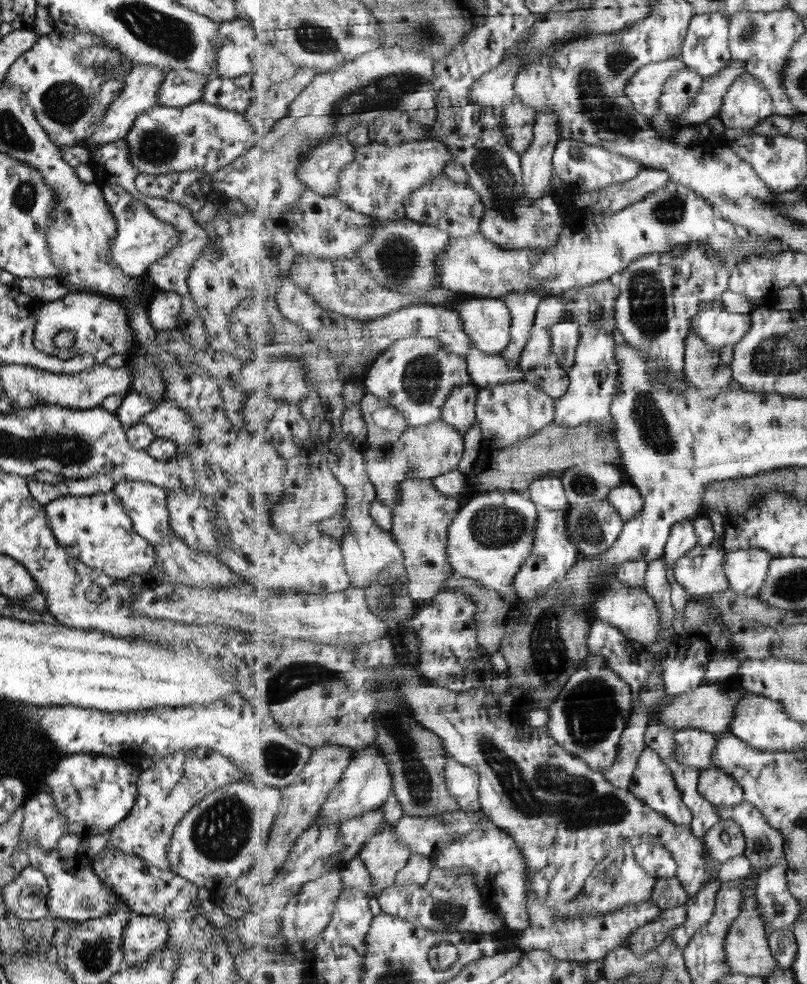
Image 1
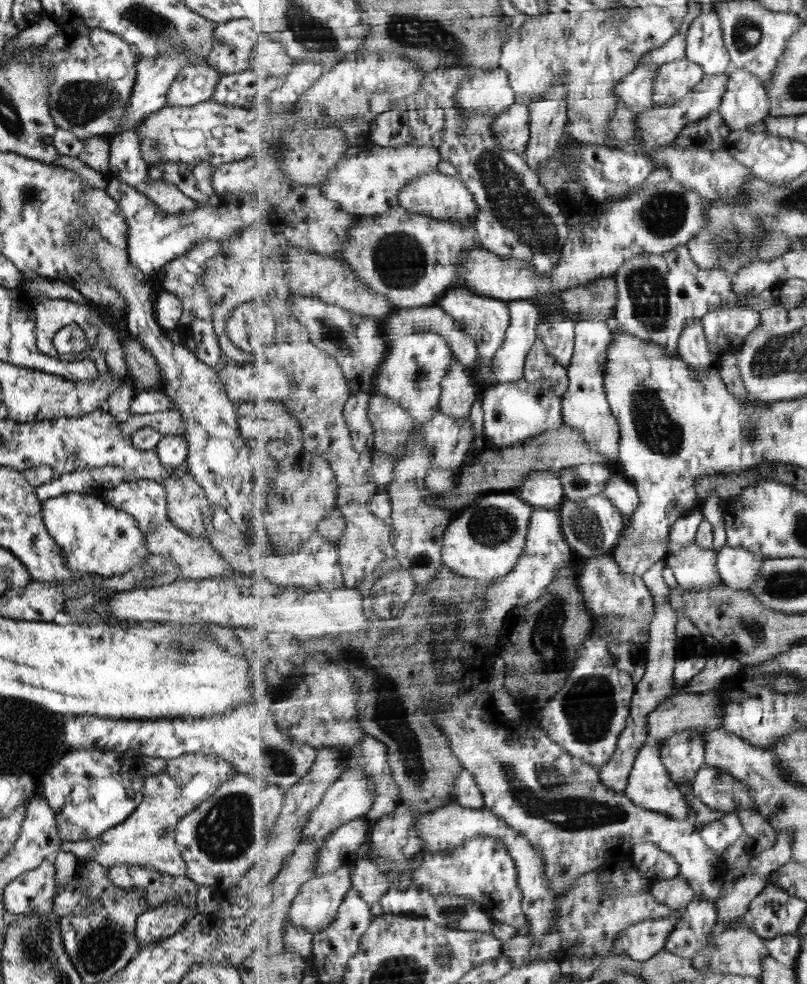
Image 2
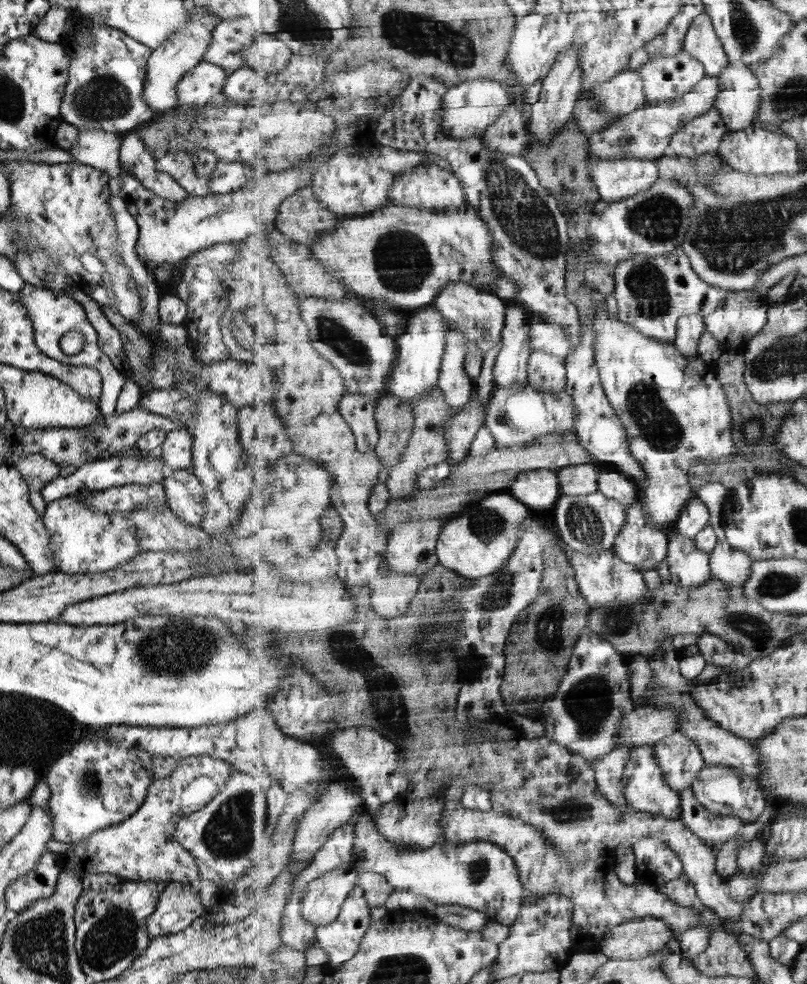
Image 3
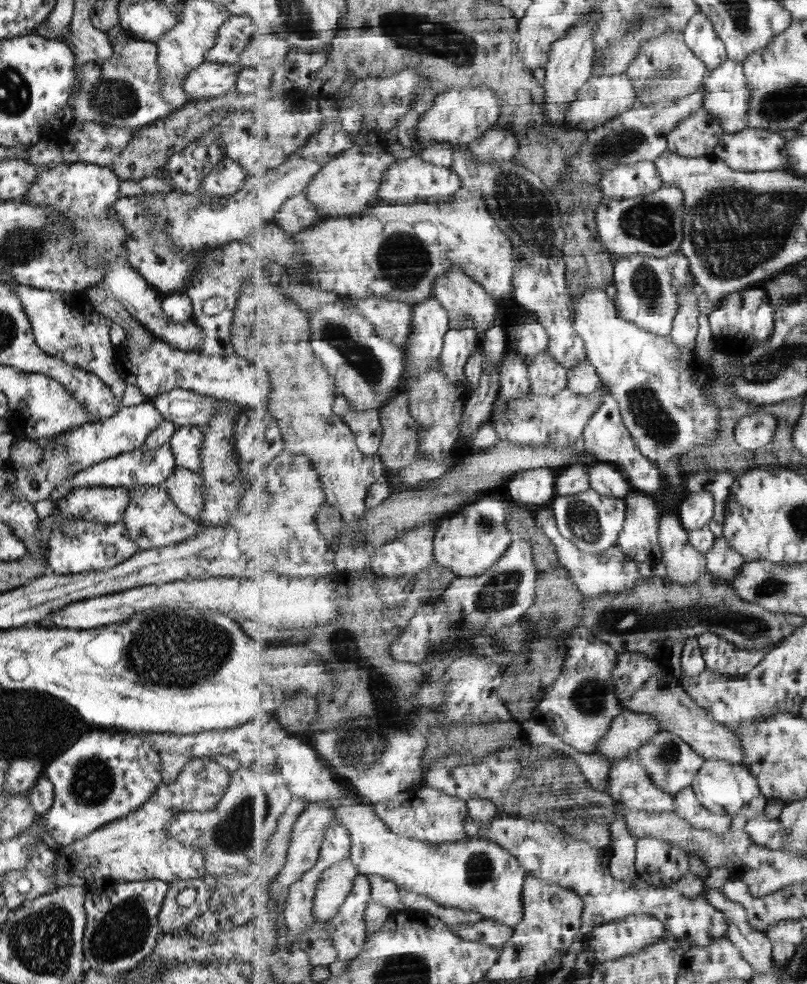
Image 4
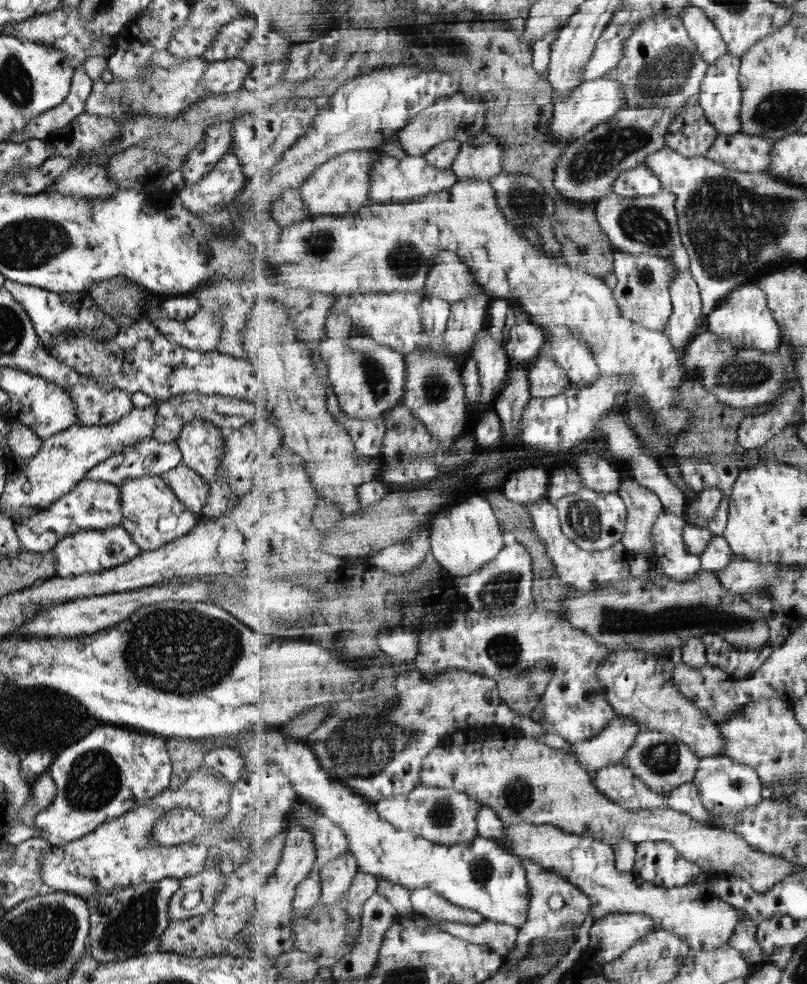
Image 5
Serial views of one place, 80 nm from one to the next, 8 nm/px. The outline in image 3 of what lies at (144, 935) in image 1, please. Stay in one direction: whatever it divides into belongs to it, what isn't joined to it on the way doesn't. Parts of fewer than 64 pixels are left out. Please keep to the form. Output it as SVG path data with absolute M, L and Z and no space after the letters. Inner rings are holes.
M194 882L167 883L158 894L153 912L146 916L147 936L152 939L179 932L194 918L203 916L197 890Z

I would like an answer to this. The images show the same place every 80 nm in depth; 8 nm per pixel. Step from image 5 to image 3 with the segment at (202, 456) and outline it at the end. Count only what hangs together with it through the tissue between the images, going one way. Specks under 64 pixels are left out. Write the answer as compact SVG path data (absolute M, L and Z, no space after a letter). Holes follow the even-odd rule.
M181 426L168 432L158 452L168 472L188 469L190 466L190 434Z

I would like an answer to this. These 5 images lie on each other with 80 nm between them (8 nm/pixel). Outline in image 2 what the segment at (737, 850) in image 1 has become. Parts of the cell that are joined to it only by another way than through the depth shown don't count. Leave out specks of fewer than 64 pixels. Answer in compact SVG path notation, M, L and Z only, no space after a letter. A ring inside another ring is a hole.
M687 800L690 806L690 814L687 819L691 820L698 828L701 836L706 840L706 843L710 845L712 849L717 854L723 854L727 848L731 848L743 834L743 823L741 823L741 818L732 812L719 819L713 823L707 823L707 825L701 825L697 821L696 812L691 807L690 800Z

